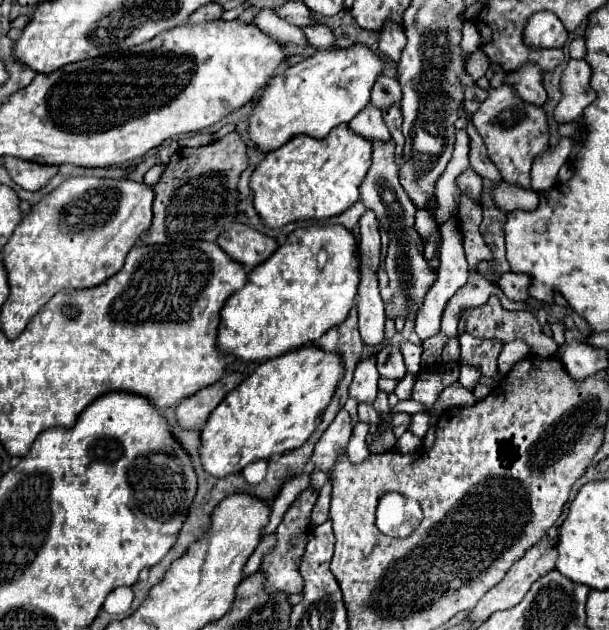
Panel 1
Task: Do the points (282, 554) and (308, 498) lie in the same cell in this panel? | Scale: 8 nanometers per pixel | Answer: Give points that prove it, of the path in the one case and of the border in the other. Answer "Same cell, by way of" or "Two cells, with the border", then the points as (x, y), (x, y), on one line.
Same cell, by way of (282, 548), (298, 522)

